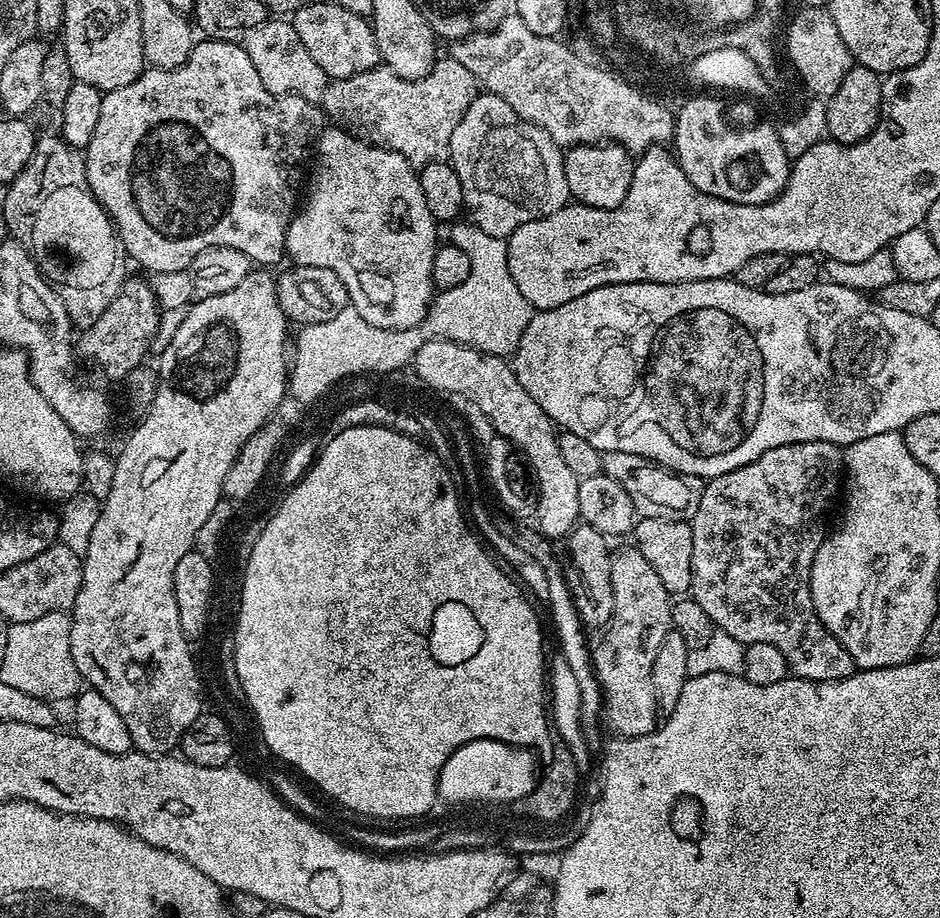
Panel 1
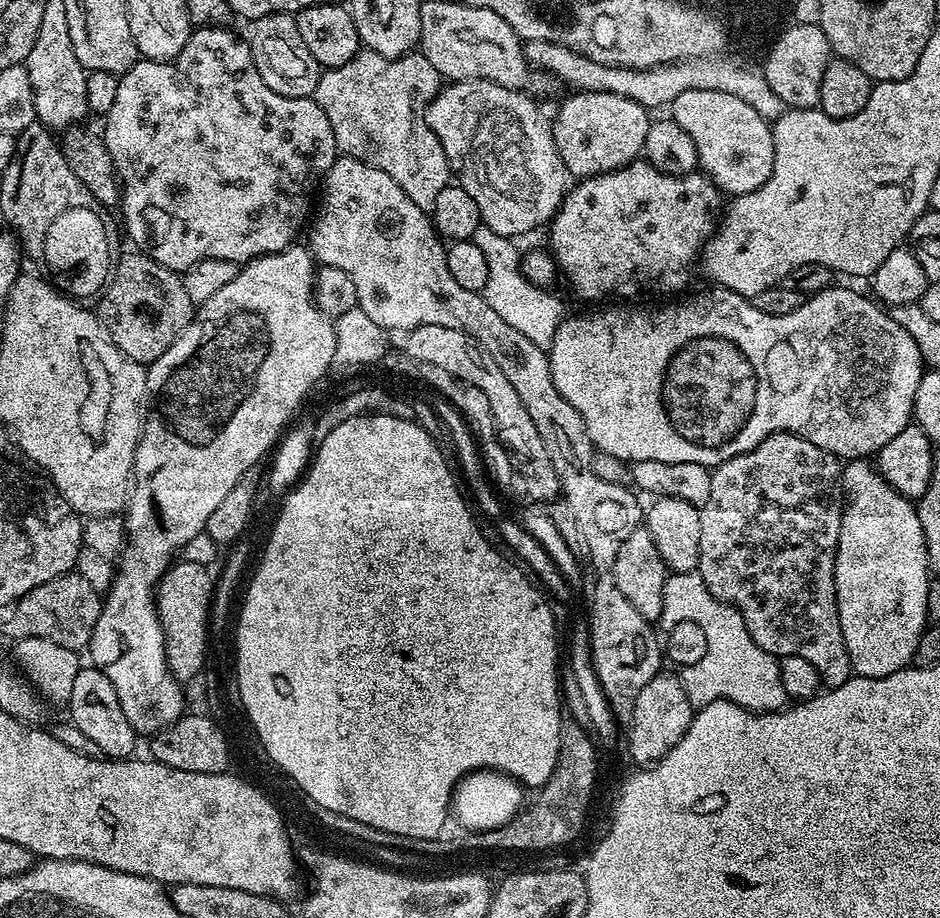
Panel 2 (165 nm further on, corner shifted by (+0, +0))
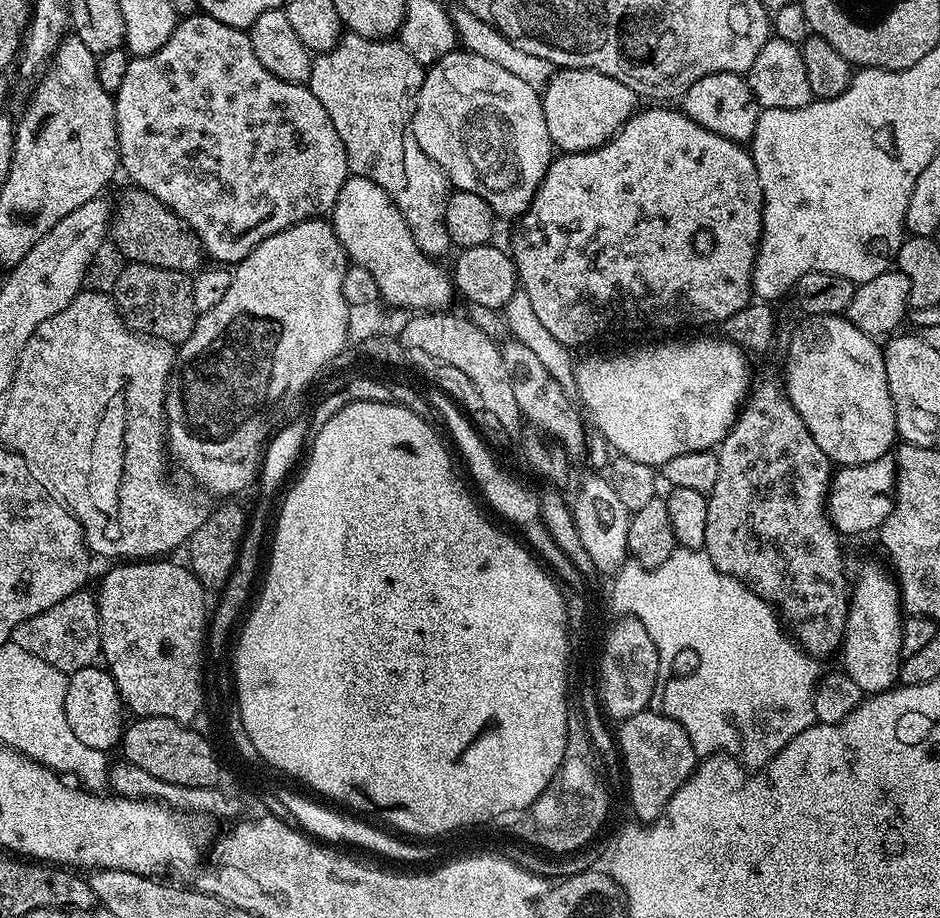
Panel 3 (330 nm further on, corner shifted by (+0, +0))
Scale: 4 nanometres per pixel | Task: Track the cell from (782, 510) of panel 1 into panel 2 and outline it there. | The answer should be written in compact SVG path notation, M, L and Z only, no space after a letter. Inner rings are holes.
M771 432L754 450L738 454L726 462L717 464L711 469L710 499L706 506L699 508L700 521L702 522L702 538L700 539L700 563L698 571L702 582L703 591L709 592L723 604L733 604L742 614L746 622L746 630L750 630L750 638L762 646L774 657L797 656L806 658L810 666L820 675L821 681L828 688L842 686L842 682L851 680L854 673L850 654L846 650L846 642L842 638L842 626L838 618L836 605L836 591L834 590L834 562L836 561L836 547L840 533L840 518L842 515L842 464L833 452L822 450L814 446L814 442L806 442L806 438L796 436L793 432Z

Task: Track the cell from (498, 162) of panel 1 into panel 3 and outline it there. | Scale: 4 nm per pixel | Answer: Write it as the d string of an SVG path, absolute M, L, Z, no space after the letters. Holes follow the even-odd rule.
M453 50L434 61L425 71L424 81L416 99L412 119L418 146L448 175L453 189L486 198L497 217L519 218L530 206L546 170L554 159L550 130L546 130L546 114L542 114L541 93L522 82L502 66L467 50Z

